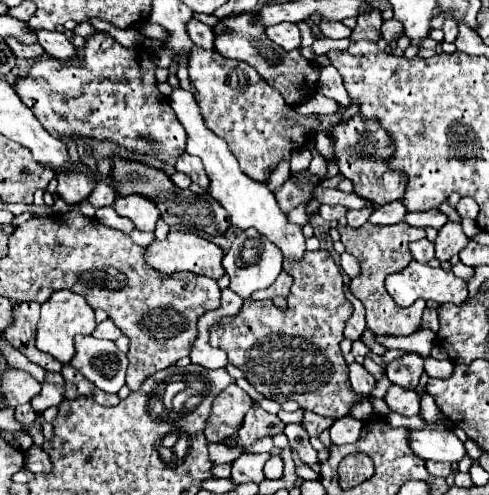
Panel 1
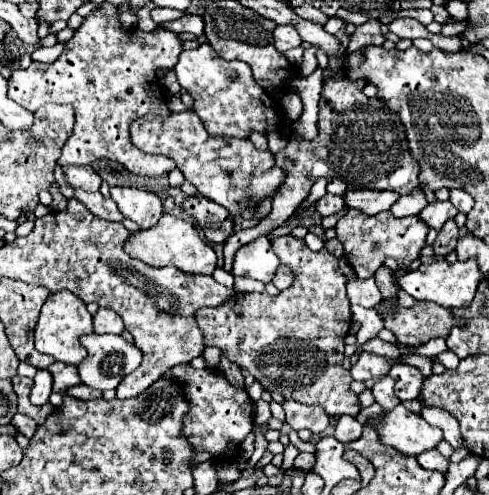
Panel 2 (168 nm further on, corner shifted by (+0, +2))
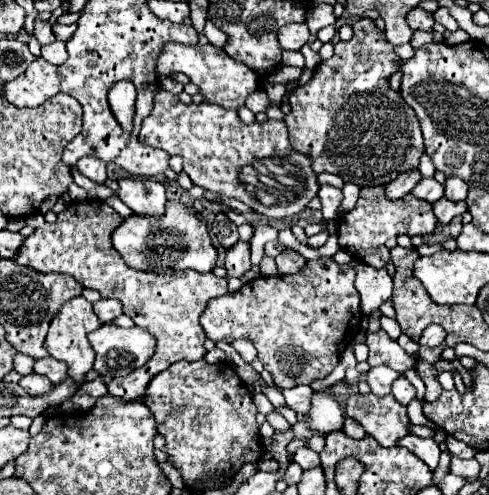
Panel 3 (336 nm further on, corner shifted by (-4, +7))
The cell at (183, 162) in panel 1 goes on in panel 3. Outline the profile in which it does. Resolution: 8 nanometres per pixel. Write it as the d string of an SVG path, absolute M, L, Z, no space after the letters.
M161 90L157 94L153 112L143 120L141 130L139 130L139 140L147 146L153 148L161 148L165 152L169 152L171 156L177 154L183 158L183 170L189 174L189 178L193 180L193 184L211 190L211 192L219 192L225 194L229 198L237 198L243 204L251 206L255 212L265 214L269 218L283 218L285 214L285 204L273 204L273 206L265 206L261 204L255 196L251 196L245 186L241 186L243 182L239 180L239 172L241 168L253 164L255 160L265 160L265 158L277 158L277 160L289 160L291 164L295 164L299 168L299 174L303 178L303 198L309 202L315 194L317 194L317 178L311 172L311 164L309 164L309 156L297 154L287 138L287 126L285 122L279 120L267 120L263 124L255 122L251 126L243 124L237 116L237 112L227 112L219 106L201 102L201 104L183 104L175 94Z

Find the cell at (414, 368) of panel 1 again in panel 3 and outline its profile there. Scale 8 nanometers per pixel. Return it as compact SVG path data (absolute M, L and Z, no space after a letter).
M401 374L395 382L393 382L393 396L399 400L399 404L403 404L403 406L407 406L413 398L415 398L415 388L413 388L413 384Z

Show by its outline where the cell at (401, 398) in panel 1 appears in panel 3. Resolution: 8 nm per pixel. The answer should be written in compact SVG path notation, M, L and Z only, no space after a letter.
M379 366L379 368L371 368L367 372L367 384L371 386L371 392L377 396L387 396L391 394L391 384L399 374L387 366Z

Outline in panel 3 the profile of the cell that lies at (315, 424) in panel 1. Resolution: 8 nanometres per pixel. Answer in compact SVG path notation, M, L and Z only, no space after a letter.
M297 386L291 390L283 390L285 402L291 410L295 410L297 414L307 414L307 410L311 408L311 396L313 396L313 388L311 386Z

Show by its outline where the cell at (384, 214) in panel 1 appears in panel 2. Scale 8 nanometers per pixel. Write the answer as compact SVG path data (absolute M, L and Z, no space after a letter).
M413 189L413 193L403 195L393 207L391 213L395 217L407 217L407 215L419 215L423 209L427 207L427 199L425 193L421 189Z

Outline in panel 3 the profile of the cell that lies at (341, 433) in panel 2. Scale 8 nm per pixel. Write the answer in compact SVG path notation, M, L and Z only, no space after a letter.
M345 418L343 432L345 432L347 436L351 436L351 438L363 438L363 436L365 436L365 430L363 430L363 426L361 426L359 422L351 420L351 418Z

